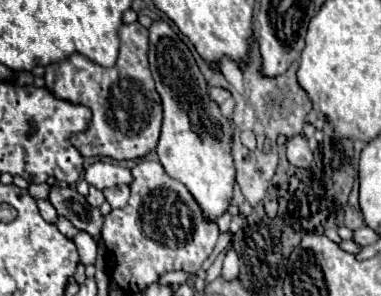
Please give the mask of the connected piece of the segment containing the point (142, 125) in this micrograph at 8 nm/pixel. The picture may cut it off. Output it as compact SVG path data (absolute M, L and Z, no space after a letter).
M138 21L118 29L120 55L114 67L104 69L88 61L80 53L50 63L44 69L46 87L58 97L72 103L82 103L92 109L92 125L86 133L72 135L74 147L82 157L110 157L116 161L146 157L156 149L162 127L160 95L154 89L148 69L148 29Z

